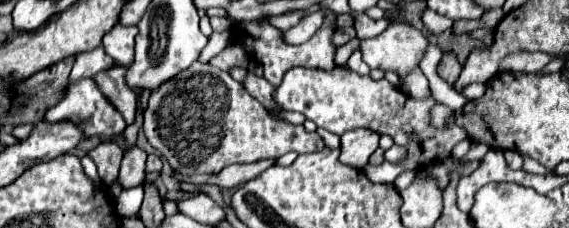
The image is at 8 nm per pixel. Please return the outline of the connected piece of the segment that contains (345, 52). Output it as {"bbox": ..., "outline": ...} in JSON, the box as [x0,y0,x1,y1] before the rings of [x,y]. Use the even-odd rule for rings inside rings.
{"bbox":[335,37,360,66],"outline":[[[355,37],[343,46],[339,47],[335,54],[335,64],[337,66],[346,65],[349,57],[351,56],[351,53],[353,53],[355,49],[359,50],[359,43],[360,39]]]}

